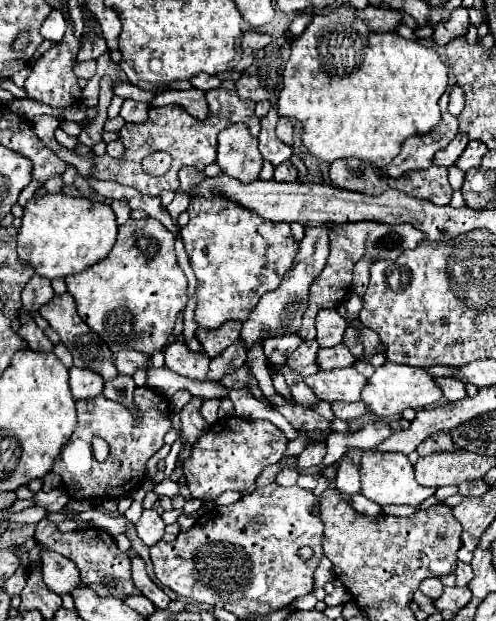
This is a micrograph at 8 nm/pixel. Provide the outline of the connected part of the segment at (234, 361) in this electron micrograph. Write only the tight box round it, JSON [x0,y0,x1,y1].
[206,340,246,382]

